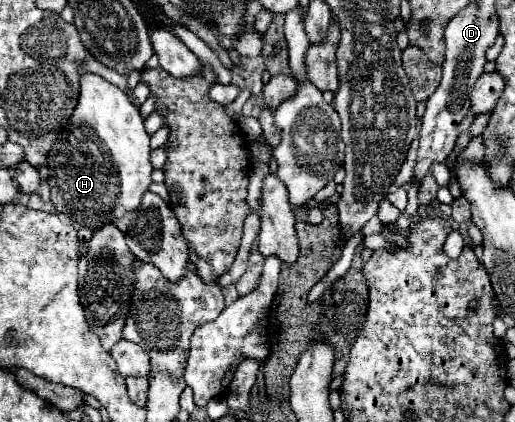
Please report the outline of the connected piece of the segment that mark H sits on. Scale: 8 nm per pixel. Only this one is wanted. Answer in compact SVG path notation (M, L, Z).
M84 73L78 105L48 155L50 201L58 213L70 217L76 225L100 229L140 207L152 183L150 151L144 119L128 95L100 75Z

